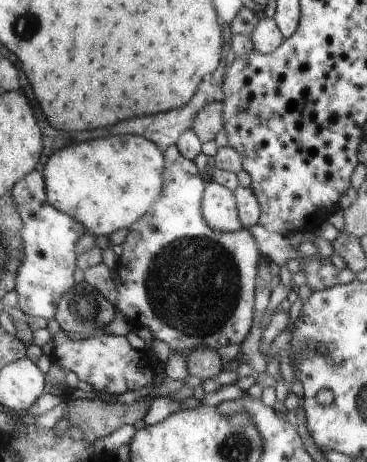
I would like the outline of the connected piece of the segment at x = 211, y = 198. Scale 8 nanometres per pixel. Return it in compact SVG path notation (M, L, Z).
M214 181L207 182L202 214L215 231L235 232L244 228L234 192Z

